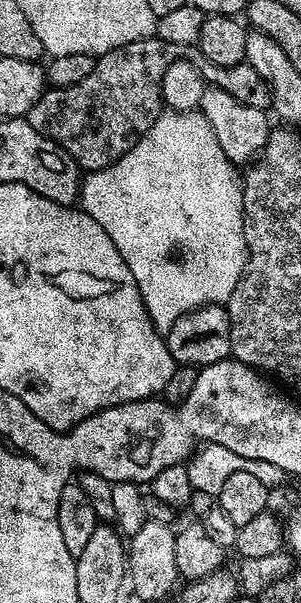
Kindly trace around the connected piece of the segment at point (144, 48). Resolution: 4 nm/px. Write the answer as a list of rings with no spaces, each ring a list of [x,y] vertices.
[[[153,36],[119,46],[110,52],[99,55],[94,64],[94,72],[90,72],[90,76],[86,76],[86,80],[78,80],[78,84],[72,84],[70,88],[53,86],[45,89],[38,104],[34,104],[34,108],[30,108],[26,120],[30,124],[30,128],[34,128],[34,132],[59,144],[61,150],[76,161],[76,165],[80,167],[81,171],[101,170],[114,164],[126,152],[130,152],[130,148],[134,148],[134,144],[138,144],[138,140],[150,129],[154,120],[160,118],[162,113],[162,76],[166,72],[168,63],[180,59],[194,64],[194,68],[198,68],[198,72],[202,72],[207,85],[222,88],[222,92],[228,92],[230,96],[234,96],[234,100],[238,100],[242,104],[250,104],[250,108],[258,108],[262,111],[267,111],[271,107],[272,97],[268,86],[260,79],[258,72],[254,72],[254,68],[250,68],[248,62],[242,61],[230,68],[222,68],[218,64],[210,64],[210,60],[206,60],[206,56],[202,56],[199,48],[185,49],[183,46],[165,46],[161,38]]]

